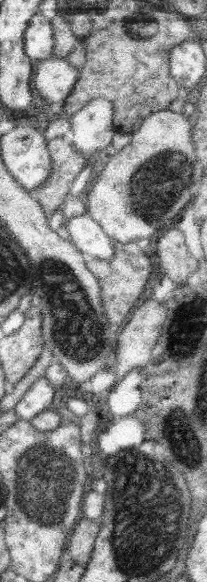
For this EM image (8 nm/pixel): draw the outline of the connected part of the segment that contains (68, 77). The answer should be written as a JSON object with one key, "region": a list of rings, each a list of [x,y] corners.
{"region":[[[51,57],[37,63],[33,87],[54,109],[60,106],[70,94],[79,74],[79,70],[75,66],[71,66],[68,59]]]}

